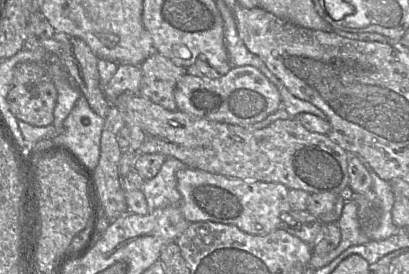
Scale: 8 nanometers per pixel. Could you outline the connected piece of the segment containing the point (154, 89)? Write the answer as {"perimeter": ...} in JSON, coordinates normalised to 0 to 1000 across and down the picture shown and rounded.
{"perimeter":[[[386,190],[355,215],[342,245],[340,339],[411,405],[435,401],[425,328],[435,292],[457,266],[455,248],[428,237]]]}

